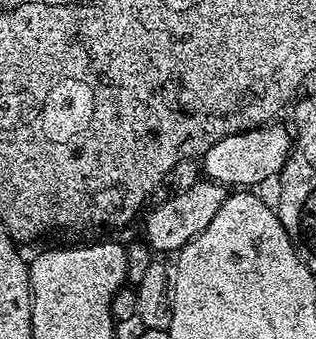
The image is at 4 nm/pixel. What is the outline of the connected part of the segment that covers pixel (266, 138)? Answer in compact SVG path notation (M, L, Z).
M275 126L248 128L246 132L238 132L232 136L221 138L201 158L202 175L214 184L234 186L239 190L251 190L254 184L263 184L266 180L274 181L283 171L287 161L287 153L291 151L293 136L290 131Z

